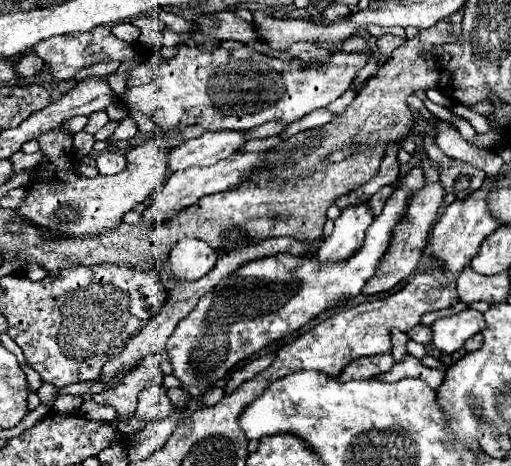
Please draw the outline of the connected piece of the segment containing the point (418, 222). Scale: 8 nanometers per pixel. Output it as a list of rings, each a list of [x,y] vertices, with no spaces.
[[[421,155],[419,161],[421,161],[421,169],[425,173],[425,185],[423,185],[423,189],[415,191],[409,197],[407,209],[405,209],[405,217],[395,225],[391,241],[389,241],[389,247],[387,247],[387,251],[385,251],[385,255],[383,255],[379,267],[377,267],[377,273],[363,287],[363,291],[361,291],[363,295],[375,295],[375,293],[383,293],[383,291],[393,289],[401,281],[409,279],[415,273],[415,269],[417,269],[417,265],[421,261],[421,249],[425,247],[427,235],[431,231],[431,225],[437,219],[439,207],[441,207],[443,197],[445,197],[445,189],[439,183],[439,167],[437,167],[437,163],[433,159],[429,159],[427,155]]]

